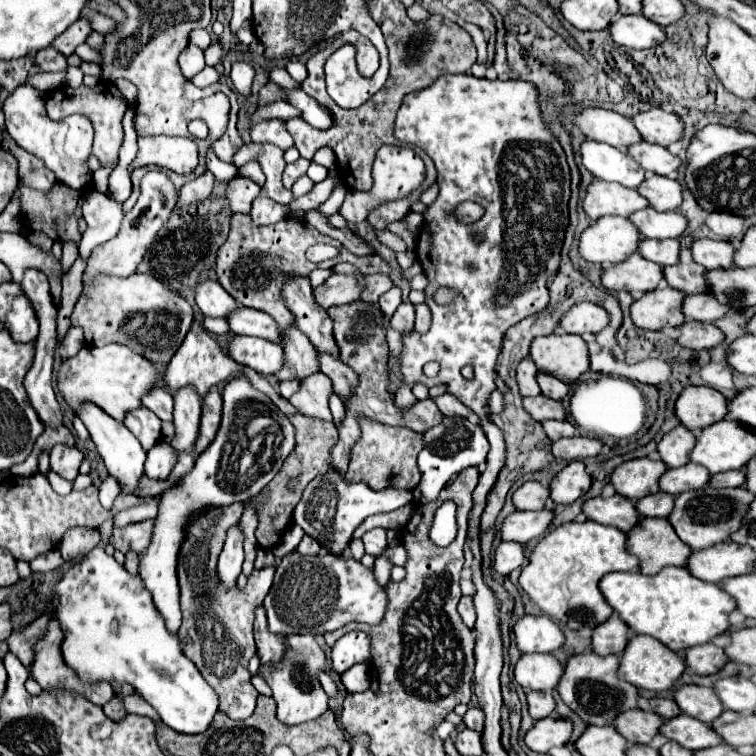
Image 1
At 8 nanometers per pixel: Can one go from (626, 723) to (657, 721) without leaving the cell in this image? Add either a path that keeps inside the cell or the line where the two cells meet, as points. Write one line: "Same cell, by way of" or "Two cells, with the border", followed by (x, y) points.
Same cell, by way of (641, 725)

